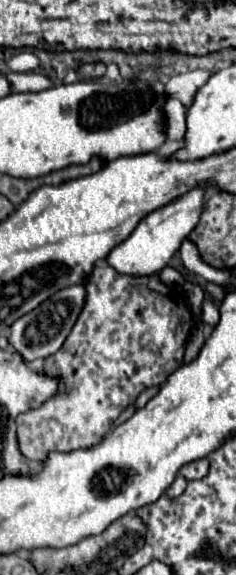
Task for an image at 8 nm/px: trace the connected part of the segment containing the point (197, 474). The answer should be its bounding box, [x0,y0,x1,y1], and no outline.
[180,458,208,482]

